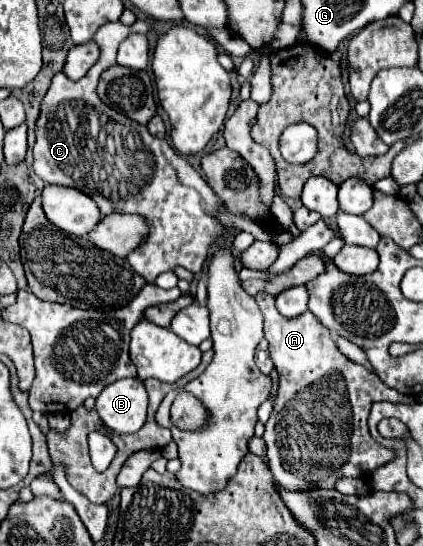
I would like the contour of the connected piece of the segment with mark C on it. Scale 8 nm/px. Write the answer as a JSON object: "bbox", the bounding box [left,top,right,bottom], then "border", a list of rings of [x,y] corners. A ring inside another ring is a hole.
{"bbox":[34,20,242,282],"border":[[[136,20],[132,26],[124,26],[122,22],[102,24],[92,38],[92,42],[96,42],[96,46],[100,48],[100,60],[88,70],[88,74],[78,82],[72,82],[62,74],[56,74],[52,78],[52,84],[40,106],[40,116],[36,120],[34,172],[48,184],[62,184],[82,190],[96,200],[102,214],[142,214],[150,224],[150,234],[144,244],[128,256],[128,262],[146,282],[154,282],[156,276],[160,276],[162,272],[174,272],[178,266],[200,274],[210,246],[220,238],[232,238],[242,230],[234,226],[224,226],[220,222],[218,214],[228,214],[228,210],[224,208],[224,204],[220,204],[220,198],[216,196],[216,192],[212,192],[200,172],[196,172],[182,156],[178,156],[166,140],[150,136],[146,126],[126,118],[120,112],[114,112],[96,96],[96,84],[100,74],[112,64],[116,64],[118,44],[132,32],[146,34],[148,28],[150,24],[144,20]]]}

